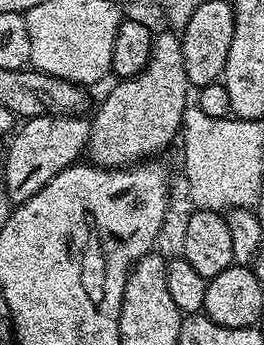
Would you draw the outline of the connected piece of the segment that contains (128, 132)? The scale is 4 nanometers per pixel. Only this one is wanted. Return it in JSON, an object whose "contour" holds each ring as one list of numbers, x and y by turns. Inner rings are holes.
{"contour":[[176,30,154,34,151,57,143,69,130,79,114,82,109,96,101,103,97,116,89,125,87,155,98,167,132,167,134,163,152,160,164,147,174,146,183,113,191,103,187,68,183,65,183,45]]}

